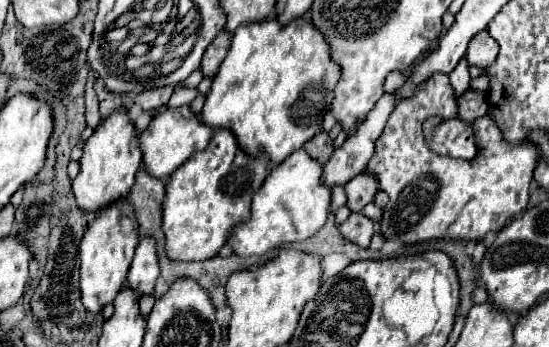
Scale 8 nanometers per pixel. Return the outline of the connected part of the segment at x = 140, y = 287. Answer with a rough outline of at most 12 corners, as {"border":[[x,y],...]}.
{"border":[[144,236],[128,270],[128,286],[154,290],[158,270],[156,240]]}

